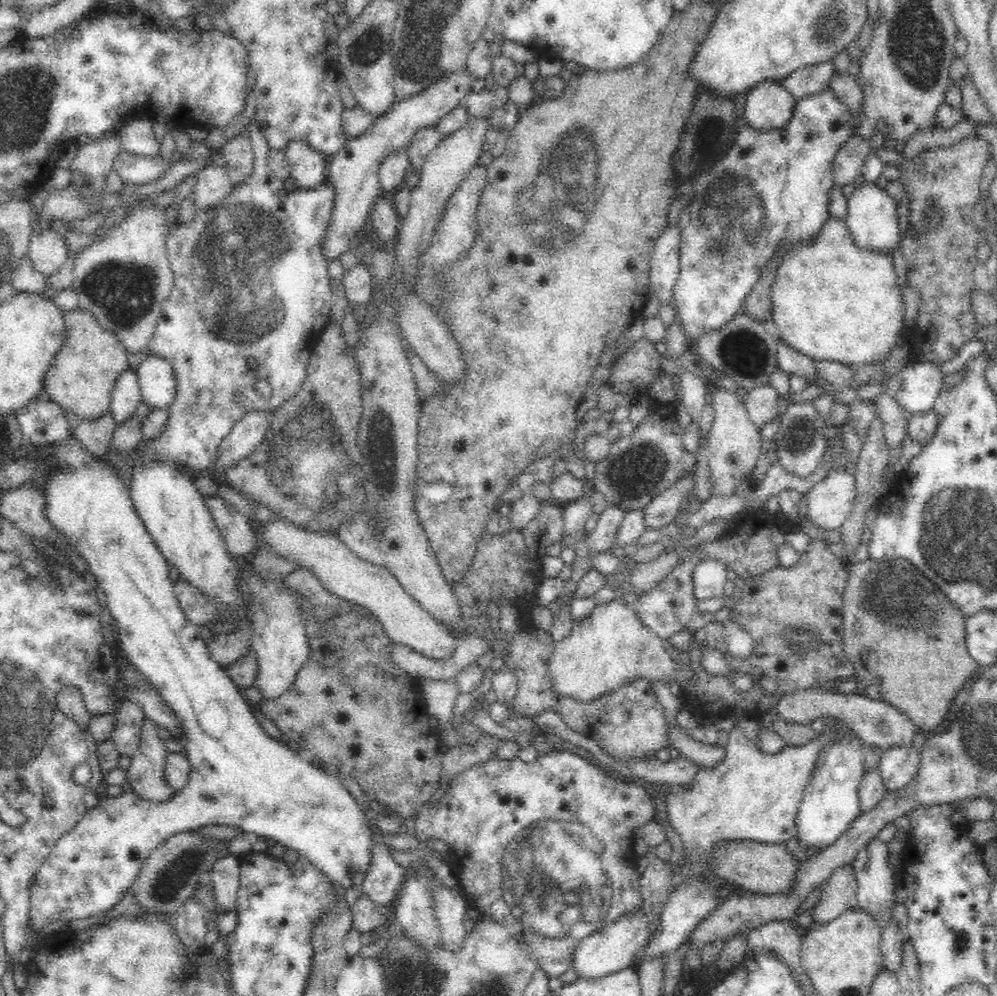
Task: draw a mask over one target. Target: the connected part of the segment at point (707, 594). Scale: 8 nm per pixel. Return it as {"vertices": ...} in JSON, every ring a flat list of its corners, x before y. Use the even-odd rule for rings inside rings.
{"vertices":[[704,560,694,572,694,596,698,600,712,600,724,596,732,574,724,560]]}

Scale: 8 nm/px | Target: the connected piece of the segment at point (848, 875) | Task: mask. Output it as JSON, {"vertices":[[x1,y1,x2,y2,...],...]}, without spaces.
{"vertices":[[842,864,834,868,834,872,824,880,822,886,822,900,816,902,814,918,818,924,826,924,832,918,844,914,848,908,854,908,858,902,858,880,854,864]]}

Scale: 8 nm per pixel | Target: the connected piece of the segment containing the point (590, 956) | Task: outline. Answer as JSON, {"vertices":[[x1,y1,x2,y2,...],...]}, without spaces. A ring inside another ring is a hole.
{"vertices":[[642,904,634,914,626,912,618,920,604,924,598,932,594,932,586,940,582,940,580,946,574,950,570,968,578,970,578,980,596,980,600,976,610,976,614,972,628,968,634,954,648,942,648,936,646,936,648,928,650,928,650,918,646,916,644,904]]}

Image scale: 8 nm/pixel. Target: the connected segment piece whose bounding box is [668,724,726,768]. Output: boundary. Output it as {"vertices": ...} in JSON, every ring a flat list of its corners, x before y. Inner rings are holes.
{"vertices":[[668,724,668,748,676,752,678,756,684,756,698,764,698,768,712,768,716,764,722,764,726,756,726,746,716,744,702,744,686,734,686,730,676,730]]}

